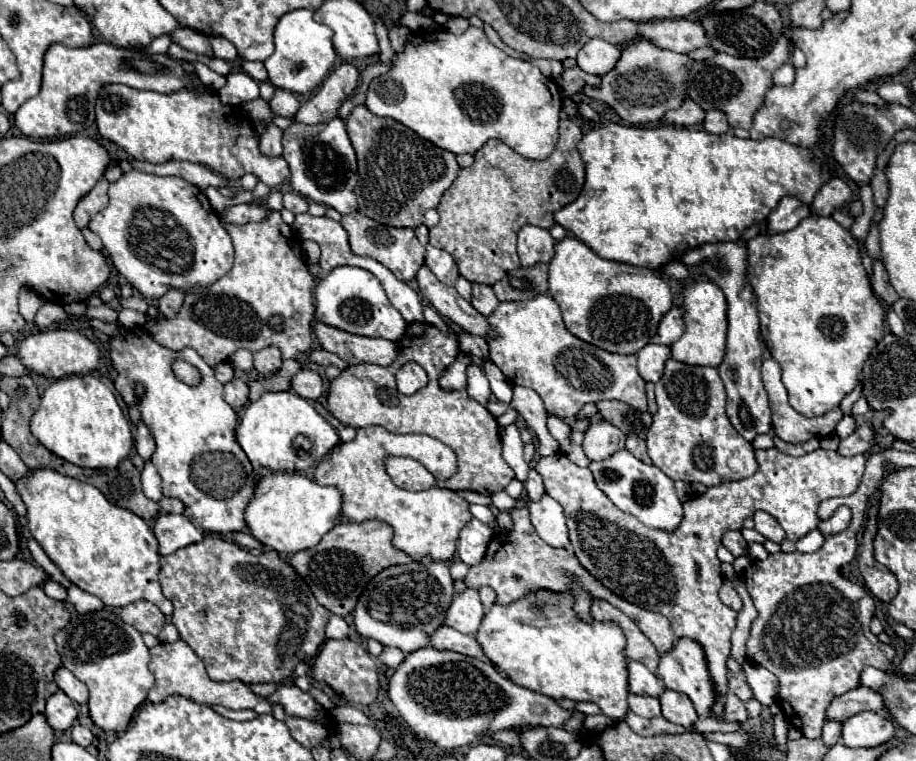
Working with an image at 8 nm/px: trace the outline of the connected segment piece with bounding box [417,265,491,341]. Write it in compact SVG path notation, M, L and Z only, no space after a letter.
M421 267L417 273L417 283L419 289L423 293L423 297L447 319L451 319L455 325L459 325L463 331L483 337L483 339L491 339L489 335L489 321L485 319L485 315L481 315L469 301L465 301L455 287L447 287L443 285L431 271L429 267Z

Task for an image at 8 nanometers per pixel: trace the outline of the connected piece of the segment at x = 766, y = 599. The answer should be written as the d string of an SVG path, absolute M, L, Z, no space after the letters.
M873 453L867 459L863 481L853 495L835 497L835 499L823 501L819 505L819 519L823 519L823 521L827 521L837 511L837 507L847 505L853 511L853 517L851 517L851 525L845 531L825 537L823 547L815 553L773 553L763 561L753 561L743 571L743 581L745 581L747 591L759 611L759 617L755 619L755 623L751 627L751 635L747 639L747 659L749 661L755 659L757 665L763 665L765 669L769 669L771 673L777 675L779 699L783 701L781 709L783 709L789 725L799 729L809 739L821 737L829 703L837 695L857 687L859 679L861 679L861 671L865 669L865 665L871 665L875 659L875 645L865 637L861 623L859 623L859 599L861 599L861 595L867 595L867 591L865 591L865 587L849 583L849 579L841 577L839 567L831 569L831 565L843 565L855 557L857 531L865 521L869 495L873 495L873 491L877 489L881 479L883 479L883 455Z

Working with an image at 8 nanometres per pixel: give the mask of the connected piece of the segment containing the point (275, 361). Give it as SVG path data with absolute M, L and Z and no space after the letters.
M265 347L255 353L255 369L259 375L271 375L281 367L283 359L277 347Z

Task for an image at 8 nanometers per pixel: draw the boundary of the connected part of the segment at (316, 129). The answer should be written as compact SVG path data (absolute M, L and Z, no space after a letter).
M329 121L319 125L293 123L285 129L283 157L291 167L291 187L303 197L323 203L347 215L357 209L353 187L357 183L357 159L343 121Z

